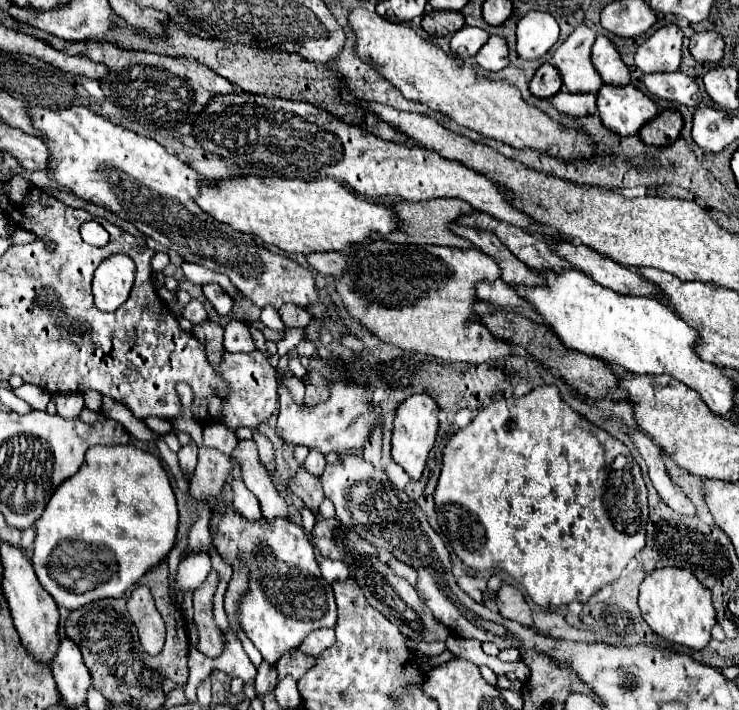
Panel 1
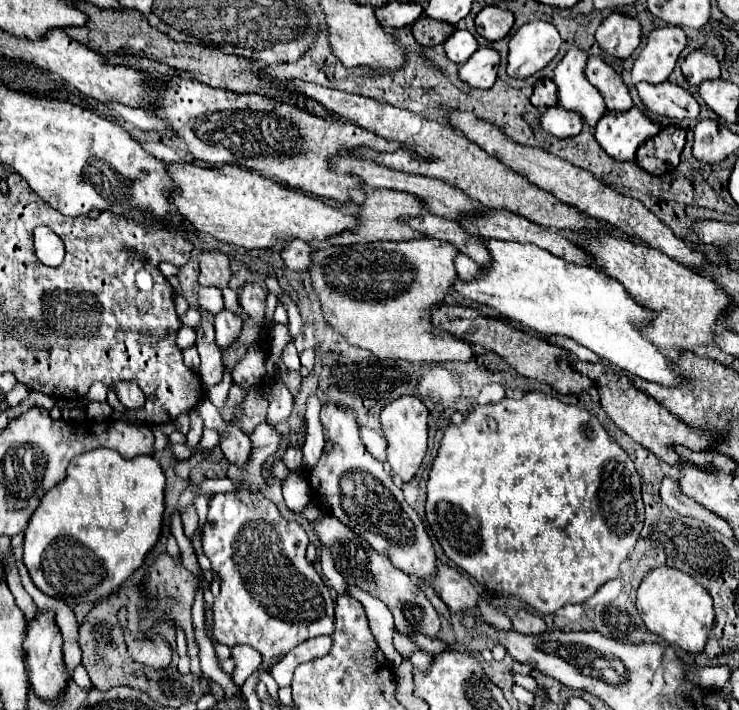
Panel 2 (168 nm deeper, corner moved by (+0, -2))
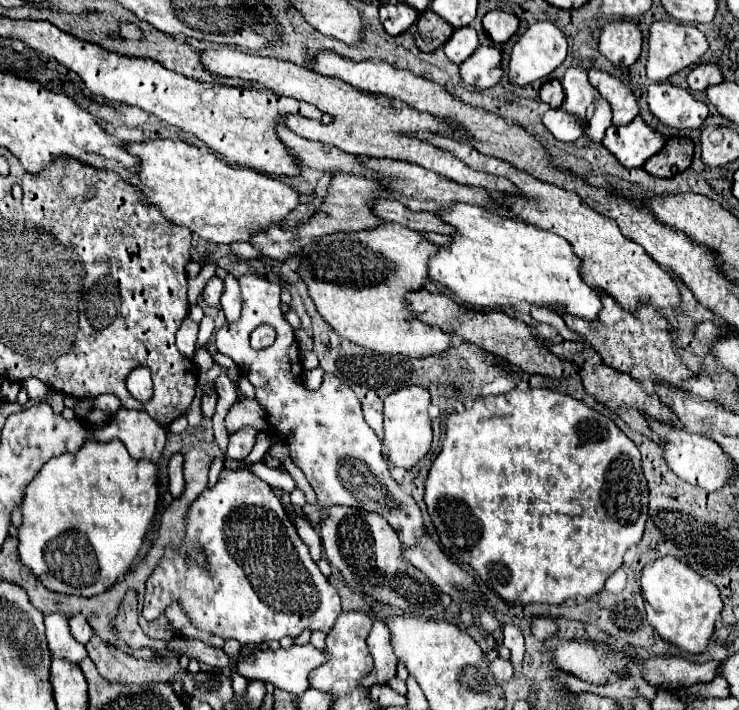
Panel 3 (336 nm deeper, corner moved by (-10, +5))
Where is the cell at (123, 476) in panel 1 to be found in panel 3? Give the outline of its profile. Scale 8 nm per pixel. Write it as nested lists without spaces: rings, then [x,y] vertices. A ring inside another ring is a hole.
[[[88,441],[76,455],[64,453],[52,457],[26,487],[22,503],[24,521],[18,529],[20,561],[30,567],[40,583],[50,591],[80,597],[104,593],[132,569],[156,515],[158,499],[158,465],[132,459],[122,441]]]

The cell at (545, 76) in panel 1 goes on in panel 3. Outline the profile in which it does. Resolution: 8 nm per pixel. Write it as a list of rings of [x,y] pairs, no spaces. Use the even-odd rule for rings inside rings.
[[[548,79],[540,89],[540,99],[550,107],[560,107],[564,99],[564,89],[558,79]]]

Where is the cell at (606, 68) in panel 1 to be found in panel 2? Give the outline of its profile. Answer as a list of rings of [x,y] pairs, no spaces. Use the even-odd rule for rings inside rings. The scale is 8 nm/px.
[[[590,56],[584,74],[588,82],[598,88],[610,112],[626,112],[632,108],[632,98],[628,94],[628,88],[610,64],[606,64],[596,56]]]

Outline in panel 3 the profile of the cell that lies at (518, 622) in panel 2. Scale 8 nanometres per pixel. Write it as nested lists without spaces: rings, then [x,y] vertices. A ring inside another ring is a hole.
[[[532,617],[532,633],[538,639],[548,639],[556,633],[556,623],[546,617]]]

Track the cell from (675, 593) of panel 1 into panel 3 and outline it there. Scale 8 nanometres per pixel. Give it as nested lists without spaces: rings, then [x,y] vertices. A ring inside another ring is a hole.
[[[660,557],[650,567],[642,569],[640,587],[644,601],[650,605],[650,609],[646,609],[648,621],[660,633],[660,637],[684,651],[702,653],[710,641],[710,635],[714,633],[716,617],[722,611],[722,599],[716,585],[712,585],[712,581],[706,577],[700,577],[700,573],[682,561]]]

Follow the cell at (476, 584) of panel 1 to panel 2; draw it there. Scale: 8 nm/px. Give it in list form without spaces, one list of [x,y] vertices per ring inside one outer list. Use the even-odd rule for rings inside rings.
[[[436,564],[436,574],[432,578],[416,578],[418,584],[432,586],[442,602],[450,608],[454,614],[462,614],[466,610],[476,608],[478,604],[478,592],[470,584],[470,580],[460,574],[456,568],[450,568],[446,564]]]

